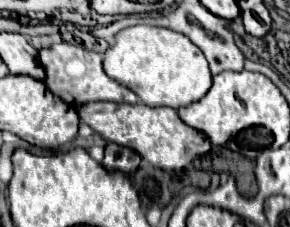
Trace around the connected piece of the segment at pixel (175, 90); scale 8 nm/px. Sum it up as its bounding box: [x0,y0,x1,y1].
[104,26,212,108]

